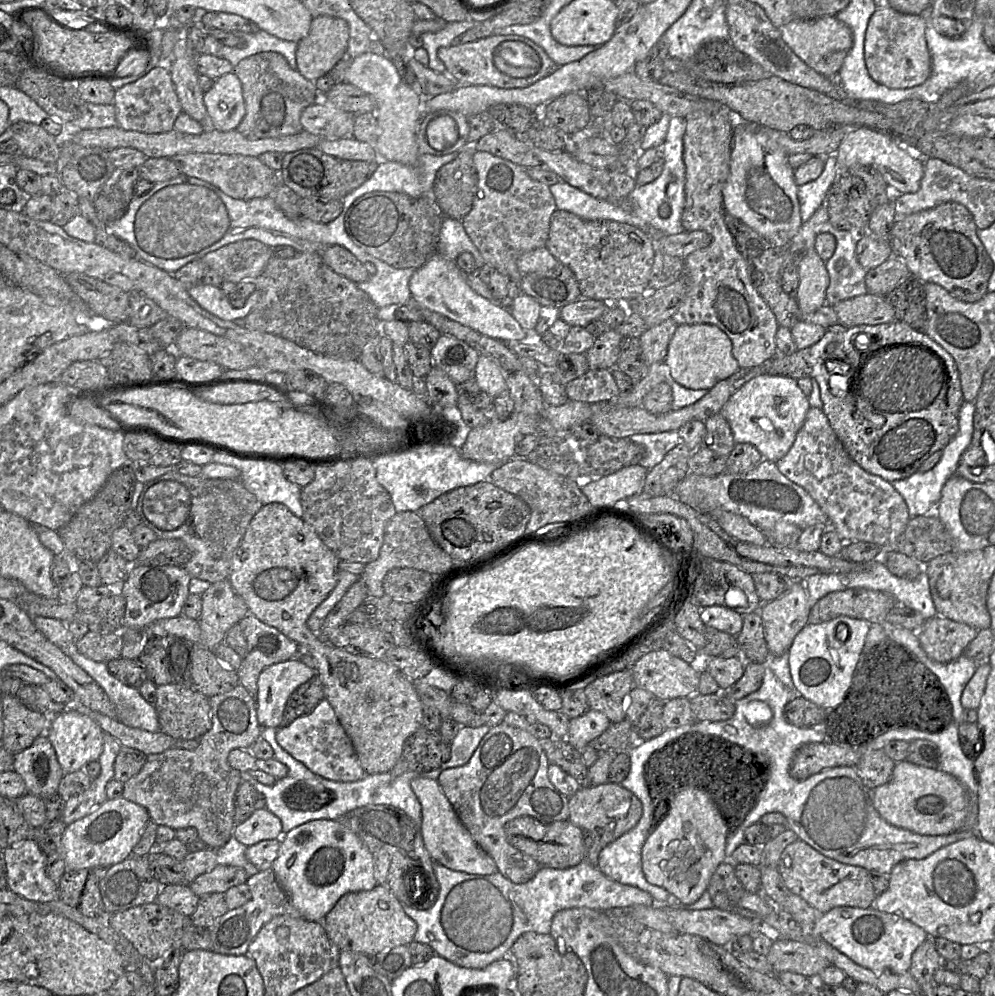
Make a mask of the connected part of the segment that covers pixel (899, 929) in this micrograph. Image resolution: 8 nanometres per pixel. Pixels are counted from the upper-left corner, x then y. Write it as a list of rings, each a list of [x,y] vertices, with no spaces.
[[[848,906],[833,908],[824,914],[819,914],[812,933],[858,965],[875,972],[888,970],[896,974],[910,970],[914,951],[929,938],[925,930],[911,921],[898,914],[881,912],[875,907],[867,909]]]

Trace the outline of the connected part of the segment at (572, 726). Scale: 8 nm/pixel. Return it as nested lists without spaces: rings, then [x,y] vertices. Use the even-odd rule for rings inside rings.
[[[589,709],[583,715],[570,719],[566,741],[582,751],[595,738],[599,737],[611,722],[605,714]]]

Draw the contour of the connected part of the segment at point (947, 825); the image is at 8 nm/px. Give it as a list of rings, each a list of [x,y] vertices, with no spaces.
[[[896,763],[891,779],[872,791],[873,805],[889,824],[921,835],[948,835],[961,829],[967,815],[967,792],[953,776],[914,765]]]

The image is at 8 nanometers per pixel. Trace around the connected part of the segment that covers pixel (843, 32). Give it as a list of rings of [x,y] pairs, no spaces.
[[[836,16],[795,20],[779,27],[778,30],[784,42],[807,66],[827,78],[838,74],[853,44],[850,27]]]

